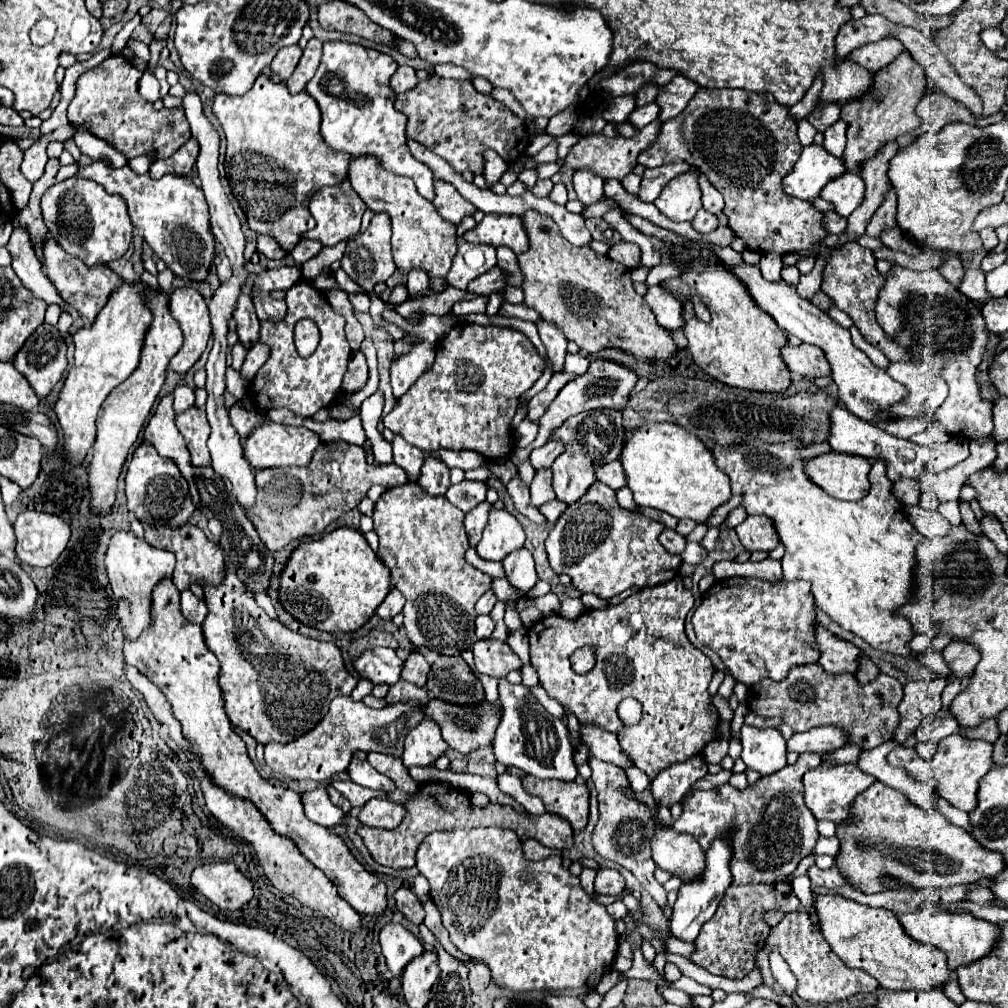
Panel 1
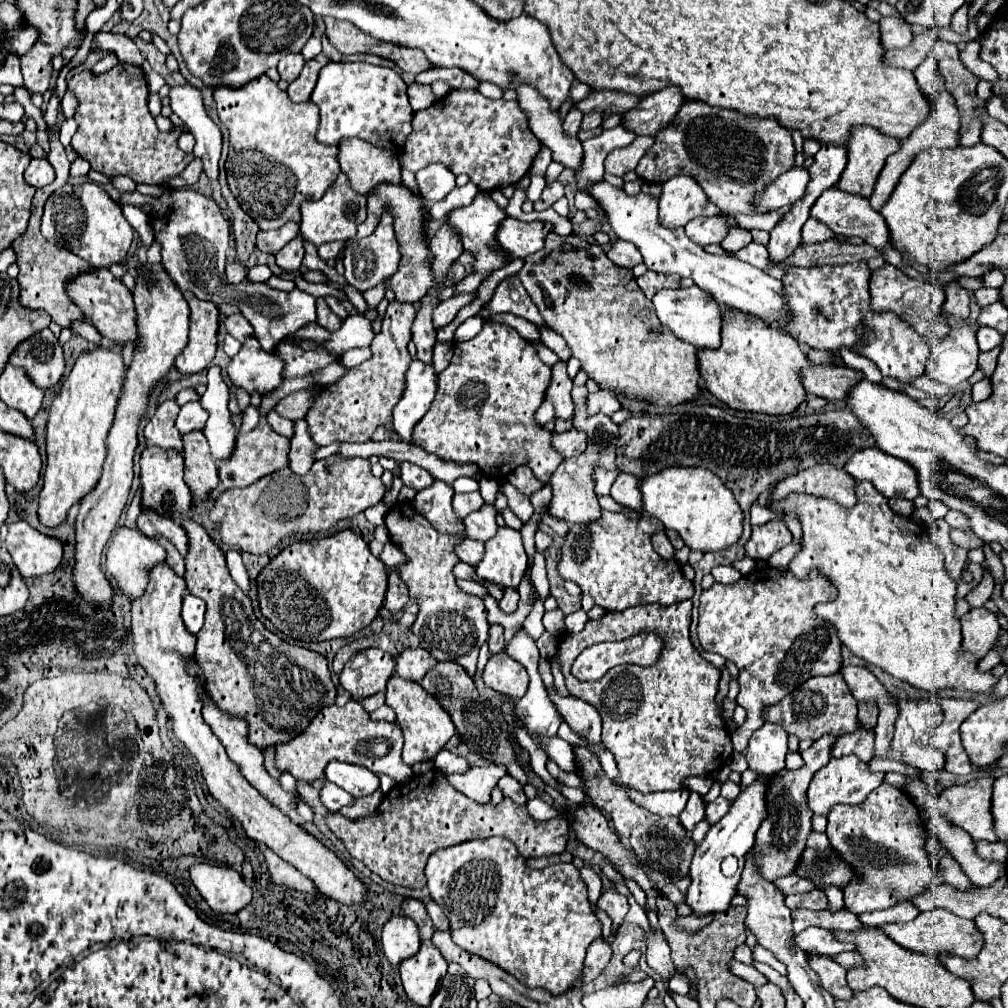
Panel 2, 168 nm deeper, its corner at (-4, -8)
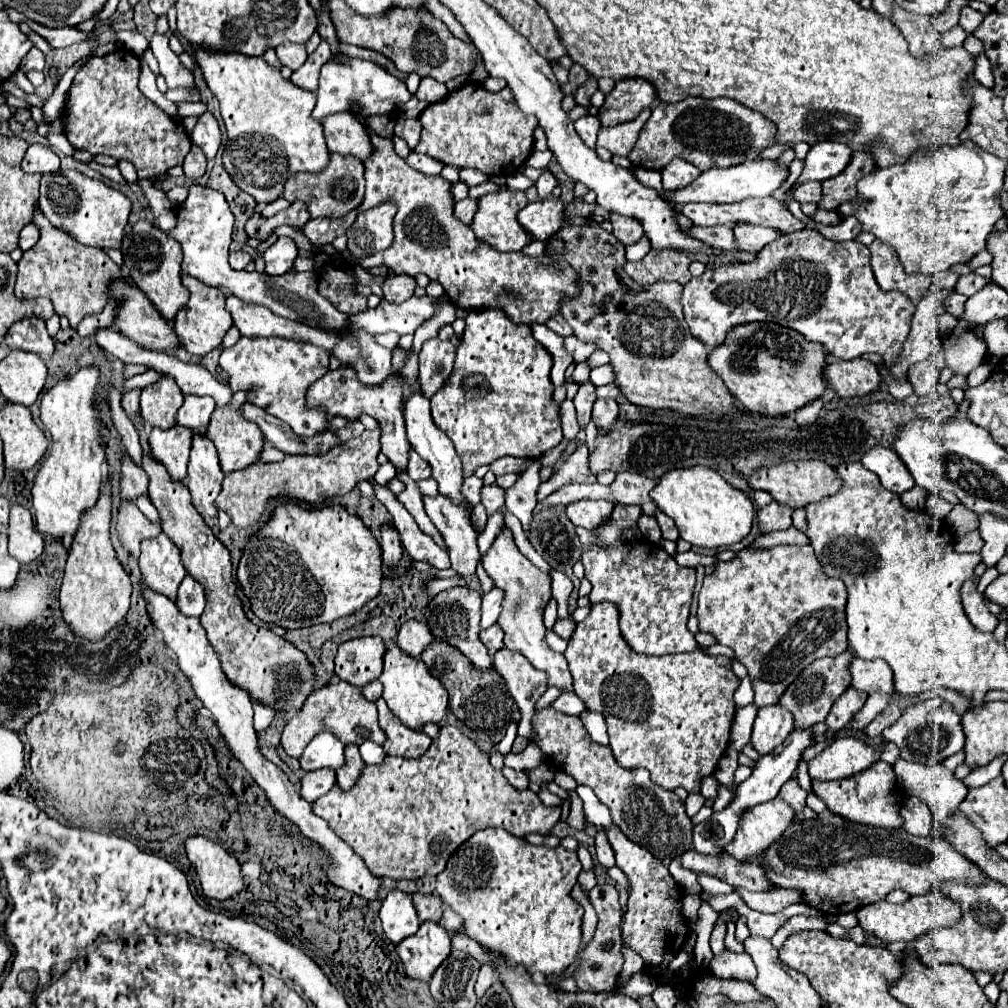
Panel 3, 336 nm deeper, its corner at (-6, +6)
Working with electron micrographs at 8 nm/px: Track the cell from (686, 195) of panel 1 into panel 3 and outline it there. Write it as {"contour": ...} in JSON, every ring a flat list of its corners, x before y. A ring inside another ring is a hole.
{"contour":[[675,158,673,162,669,162,669,166,665,166,661,170,661,174,663,174,663,190,675,192,675,190,689,186,697,178,697,174,701,174,701,172,693,164]]}

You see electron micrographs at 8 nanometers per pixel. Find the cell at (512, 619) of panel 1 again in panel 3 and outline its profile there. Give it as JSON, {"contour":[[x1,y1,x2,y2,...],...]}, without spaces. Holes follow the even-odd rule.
{"contour":[[493,588,489,594,483,596,481,604,481,628,489,628,491,624,497,622,503,610,503,600,505,600,505,590]]}

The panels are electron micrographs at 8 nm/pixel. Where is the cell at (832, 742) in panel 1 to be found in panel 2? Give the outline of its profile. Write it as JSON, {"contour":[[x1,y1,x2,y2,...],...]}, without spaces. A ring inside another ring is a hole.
{"contour":[[855,730,851,734,839,736,833,746,833,756,845,756,855,754,859,760,867,762,873,758,875,748,875,732,873,730]]}

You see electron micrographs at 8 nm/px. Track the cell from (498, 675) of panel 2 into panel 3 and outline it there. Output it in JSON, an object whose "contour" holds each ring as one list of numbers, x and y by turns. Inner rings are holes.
{"contour":[[501,648,495,652,493,668,505,680,511,696,515,698,521,710,519,734,527,738,535,738,531,718,533,718,535,702,547,690,545,672,531,666,531,662,521,652,515,652,509,648]]}

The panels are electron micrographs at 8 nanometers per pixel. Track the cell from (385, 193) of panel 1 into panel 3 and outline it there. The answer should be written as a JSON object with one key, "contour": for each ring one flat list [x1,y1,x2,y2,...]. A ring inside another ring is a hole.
{"contour":[[333,114,321,120,331,152,349,154,365,162,373,152,371,136,353,114]]}

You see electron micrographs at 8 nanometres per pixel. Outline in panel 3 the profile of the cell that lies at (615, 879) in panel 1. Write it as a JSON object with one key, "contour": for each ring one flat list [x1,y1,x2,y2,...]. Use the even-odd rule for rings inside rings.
{"contour":[[597,884,589,892,589,900,591,900,593,908,597,910,599,924,597,924,597,930,595,930,595,936,593,936,591,944,585,948,581,968,575,974,575,982,577,982,579,990,593,990,593,992,613,990,617,974,619,974,619,970,623,966,623,956,621,956,623,910,621,910,621,904,619,904,619,892,617,892,617,888,613,884]]}

